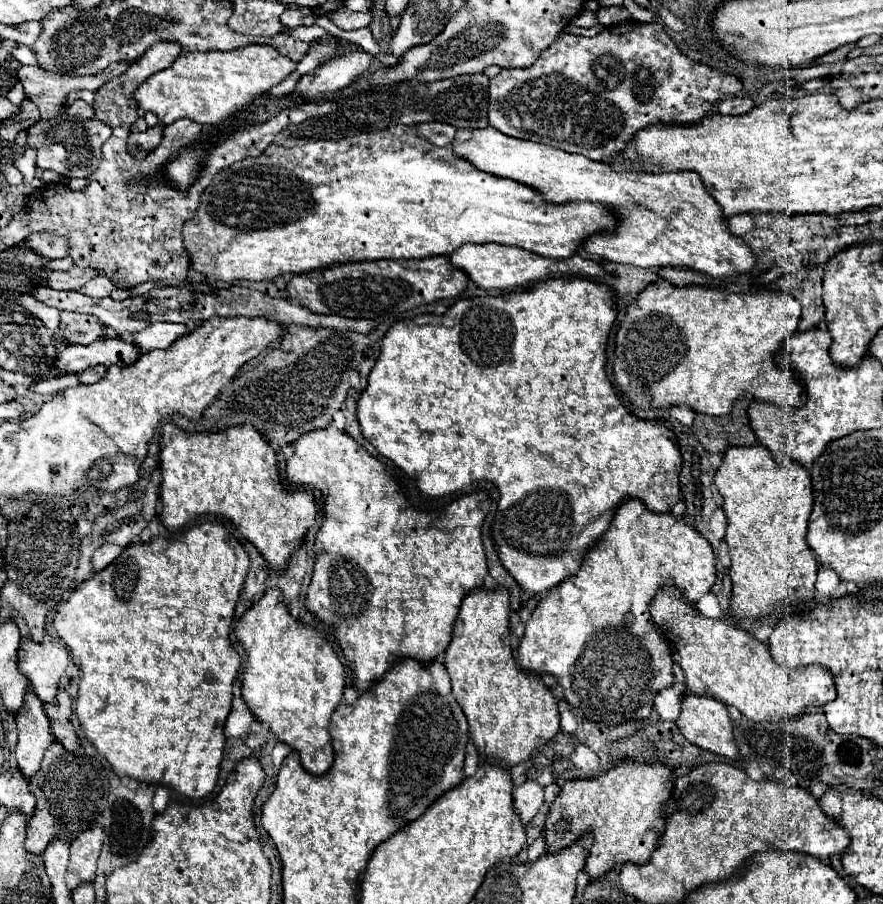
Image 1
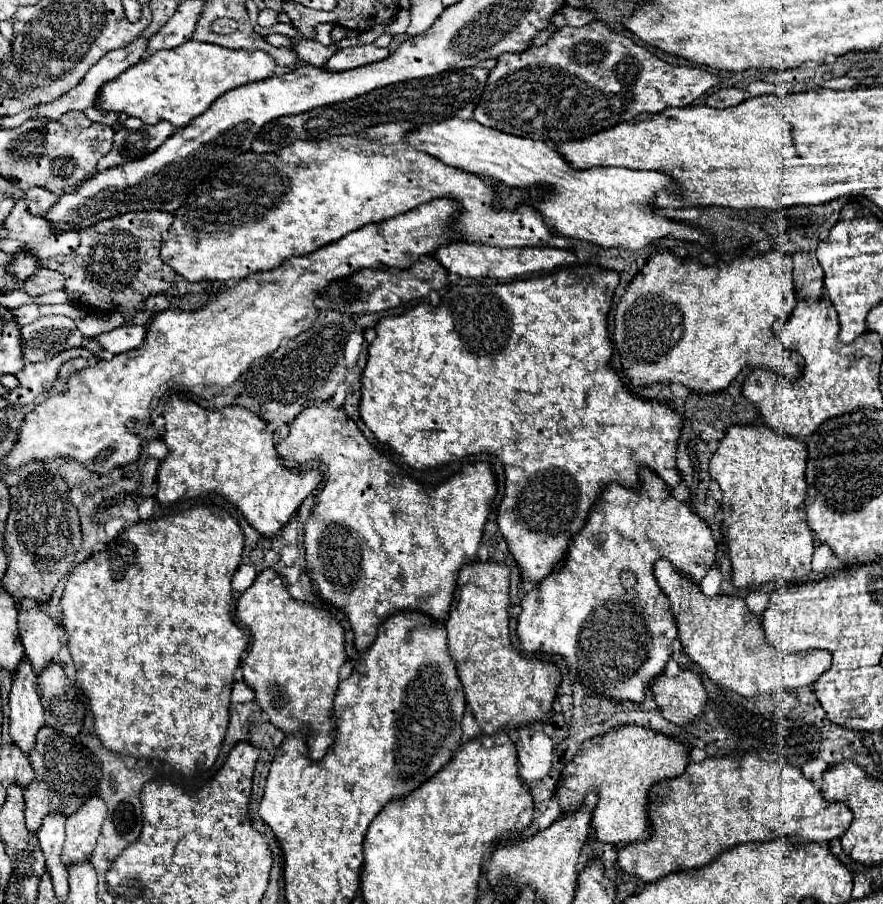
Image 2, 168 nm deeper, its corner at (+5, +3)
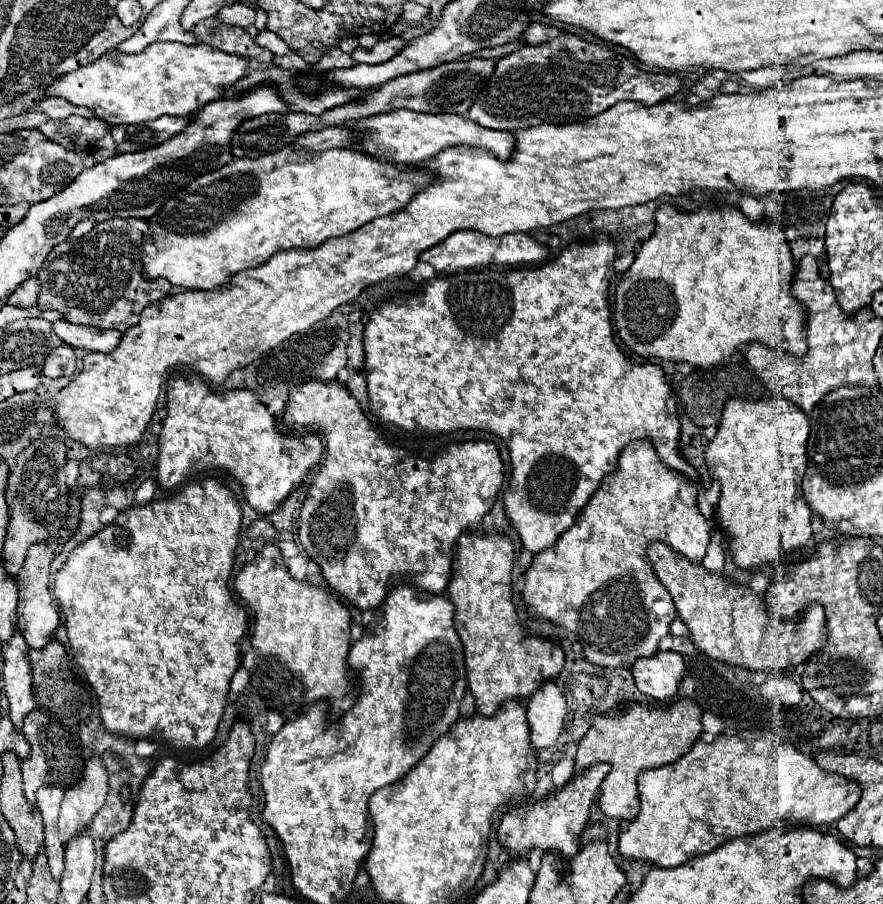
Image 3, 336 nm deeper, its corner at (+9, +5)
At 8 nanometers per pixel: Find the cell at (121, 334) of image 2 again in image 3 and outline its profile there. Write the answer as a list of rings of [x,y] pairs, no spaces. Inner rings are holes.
[[[53,322],[53,332],[61,336],[63,342],[67,342],[73,348],[85,348],[87,352],[113,352],[121,342],[121,332],[117,330],[97,330],[97,328],[85,328],[71,322]]]

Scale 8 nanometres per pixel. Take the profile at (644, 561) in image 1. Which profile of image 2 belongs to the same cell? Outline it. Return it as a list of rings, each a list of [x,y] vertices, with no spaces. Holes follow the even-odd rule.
[[[643,468],[639,470],[639,482],[641,486],[639,488],[627,488],[627,486],[621,486],[621,484],[609,484],[603,494],[595,500],[595,504],[591,506],[591,514],[587,518],[587,524],[583,526],[581,532],[577,532],[573,538],[571,538],[571,544],[569,544],[569,550],[563,558],[563,562],[553,570],[553,574],[545,576],[541,582],[537,582],[537,586],[533,590],[529,590],[523,600],[521,600],[521,614],[519,614],[519,624],[517,624],[517,634],[519,634],[519,642],[521,642],[521,648],[525,652],[543,652],[543,654],[559,654],[567,666],[571,668],[571,674],[573,678],[579,678],[583,684],[587,684],[589,688],[593,688],[595,692],[599,694],[605,694],[607,698],[617,698],[617,700],[631,700],[631,702],[643,702],[645,698],[645,690],[651,686],[651,682],[655,680],[655,676],[659,676],[663,670],[665,670],[665,664],[669,662],[671,654],[673,654],[673,640],[677,638],[677,622],[675,622],[675,614],[671,610],[671,604],[667,600],[667,596],[661,592],[655,576],[653,576],[653,564],[659,560],[659,558],[665,558],[669,560],[681,574],[687,574],[689,578],[693,578],[693,582],[701,582],[707,574],[707,570],[715,564],[715,552],[717,552],[717,544],[713,540],[713,534],[707,526],[707,522],[703,518],[699,518],[687,502],[681,502],[677,498],[673,498],[673,494],[669,492],[669,488],[665,486],[665,482],[661,482],[661,478]],[[637,578],[637,582],[635,582]],[[627,582],[635,582],[631,588],[627,588]]]

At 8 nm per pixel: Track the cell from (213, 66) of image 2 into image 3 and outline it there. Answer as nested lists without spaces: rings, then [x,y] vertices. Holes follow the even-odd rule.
[[[157,42],[151,44],[145,52],[139,52],[137,56],[121,56],[121,52],[117,50],[107,52],[105,56],[97,58],[93,64],[81,66],[75,72],[55,80],[53,86],[47,86],[47,96],[65,98],[75,106],[87,106],[97,114],[97,118],[105,120],[111,126],[139,124],[139,122],[157,120],[163,114],[193,116],[199,108],[203,108],[207,102],[217,100],[225,90],[233,88],[247,74],[249,74],[249,60],[243,56],[225,54],[205,44],[187,46],[181,42]]]

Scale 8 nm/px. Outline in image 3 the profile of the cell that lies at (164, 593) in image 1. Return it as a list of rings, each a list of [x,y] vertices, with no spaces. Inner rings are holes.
[[[201,478],[187,484],[179,494],[165,500],[153,500],[147,506],[133,506],[123,512],[119,512],[117,520],[91,536],[89,540],[81,542],[77,548],[71,550],[67,556],[65,566],[57,574],[55,580],[55,596],[63,608],[65,614],[65,626],[69,636],[69,646],[75,658],[75,664],[85,672],[91,688],[97,694],[99,710],[101,710],[101,722],[103,728],[109,734],[123,736],[123,738],[149,738],[149,740],[161,740],[171,744],[175,750],[199,750],[211,744],[211,740],[217,734],[217,726],[221,722],[227,694],[229,694],[229,682],[239,666],[239,638],[247,630],[247,614],[245,610],[233,602],[227,580],[233,568],[235,560],[235,548],[239,544],[239,528],[241,526],[241,508],[233,496],[233,492],[223,486],[215,478]]]

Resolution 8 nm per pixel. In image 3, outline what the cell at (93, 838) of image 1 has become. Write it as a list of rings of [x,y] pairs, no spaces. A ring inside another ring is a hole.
[[[99,756],[85,764],[85,776],[79,784],[65,792],[59,814],[59,838],[67,844],[87,830],[107,798],[107,770]]]

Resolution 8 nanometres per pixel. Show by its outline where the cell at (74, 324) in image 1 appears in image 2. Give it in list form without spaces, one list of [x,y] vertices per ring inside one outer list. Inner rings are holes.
[[[41,316],[31,326],[23,326],[21,348],[27,346],[35,352],[35,356],[25,356],[25,362],[41,362],[51,358],[63,350],[79,348],[83,342],[83,334],[77,330],[75,320],[67,316]]]

